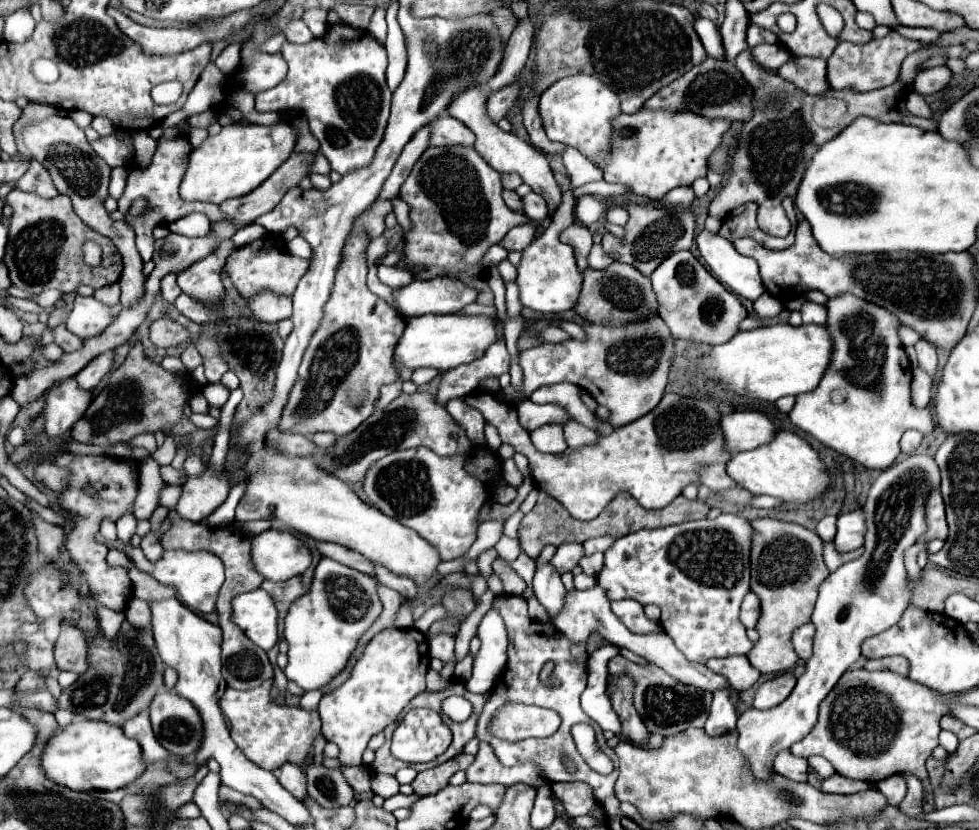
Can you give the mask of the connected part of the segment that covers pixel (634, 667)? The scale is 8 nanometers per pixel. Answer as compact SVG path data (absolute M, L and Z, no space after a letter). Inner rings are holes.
M617 655L609 661L609 673L611 675L627 673L635 679L635 683L637 683L637 687L635 687L635 709L651 733L659 733L665 737L665 735L685 731L689 727L703 727L705 725L705 719L709 715L709 707L711 707L711 697L713 697L709 691L685 689L677 679L667 675L655 663L637 665L637 663L627 661L621 655Z

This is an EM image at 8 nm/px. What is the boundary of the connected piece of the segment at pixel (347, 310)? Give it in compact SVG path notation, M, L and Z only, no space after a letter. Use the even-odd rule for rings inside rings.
M351 233L345 247L343 247L343 259L337 267L335 273L335 285L331 291L329 301L325 303L323 309L323 319L317 327L317 331L311 337L311 343L303 355L301 367L299 367L299 377L289 393L289 399L285 403L285 409L281 413L279 421L279 431L287 433L301 433L301 435L311 435L317 431L329 431L335 433L337 437L353 431L359 427L375 409L375 401L379 397L379 389L383 385L389 385L397 379L397 371L393 367L393 349L405 329L403 317L391 309L383 299L373 295L367 289L367 245L369 245L369 235L367 233ZM349 391L367 391L367 399L355 407L349 401Z

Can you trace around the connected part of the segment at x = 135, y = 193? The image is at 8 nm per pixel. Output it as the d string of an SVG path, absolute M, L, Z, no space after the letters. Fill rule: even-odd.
M179 135L179 137L171 137L171 139L159 139L157 141L157 149L151 157L149 167L141 169L131 165L127 169L127 187L119 199L119 211L123 213L126 223L132 226L135 233L135 244L143 261L152 259L154 253L154 236L153 230L159 225L171 225L173 221L189 215L189 213L203 213L209 217L211 225L219 225L225 223L227 217L223 215L223 211L219 209L219 205L213 203L187 203L179 197L179 183L183 179L183 175L187 173L187 165L189 165L189 153L193 151L187 135ZM135 199L145 199L147 201L146 210L140 214L133 216L129 213L129 207Z

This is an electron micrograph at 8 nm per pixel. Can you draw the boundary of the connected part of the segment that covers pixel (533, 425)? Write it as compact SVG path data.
M526 398L517 405L517 415L519 423L527 429L527 431L533 431L541 425L547 425L547 423L559 423L559 425L565 425L571 415L567 413L565 407L561 405L553 405L553 403L547 403L547 405L537 405L530 399Z

